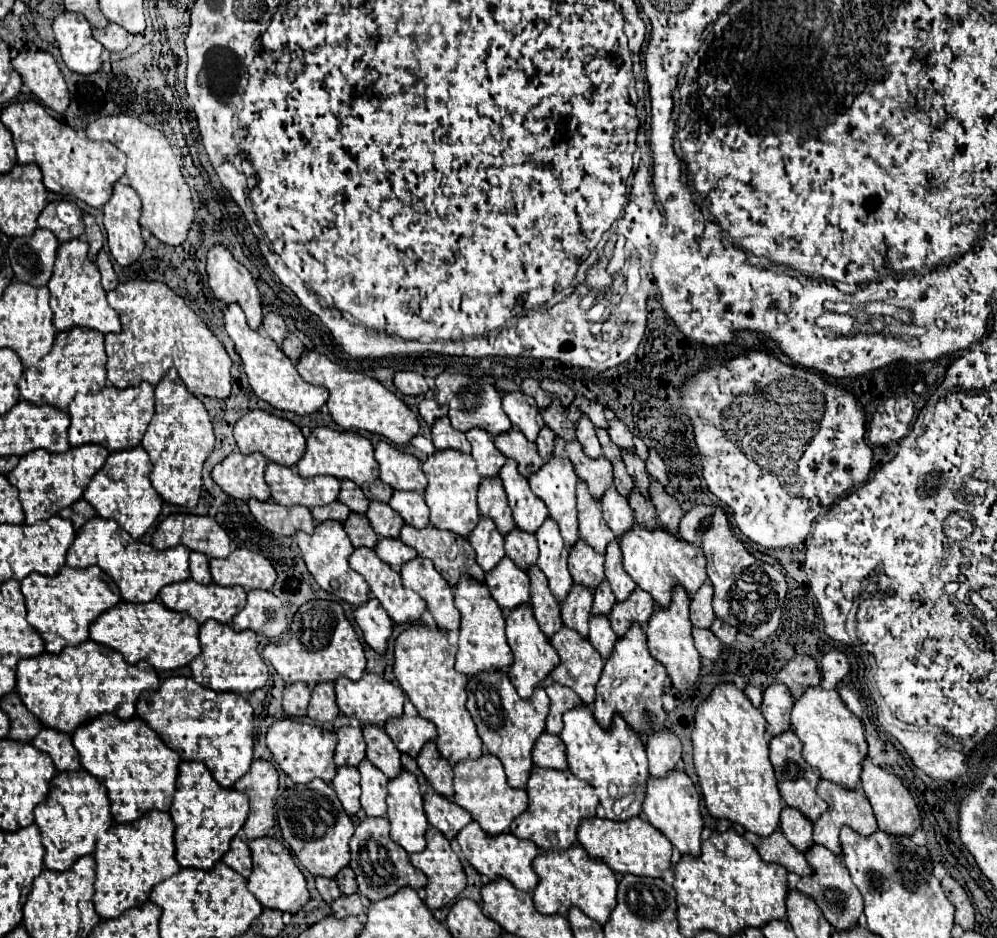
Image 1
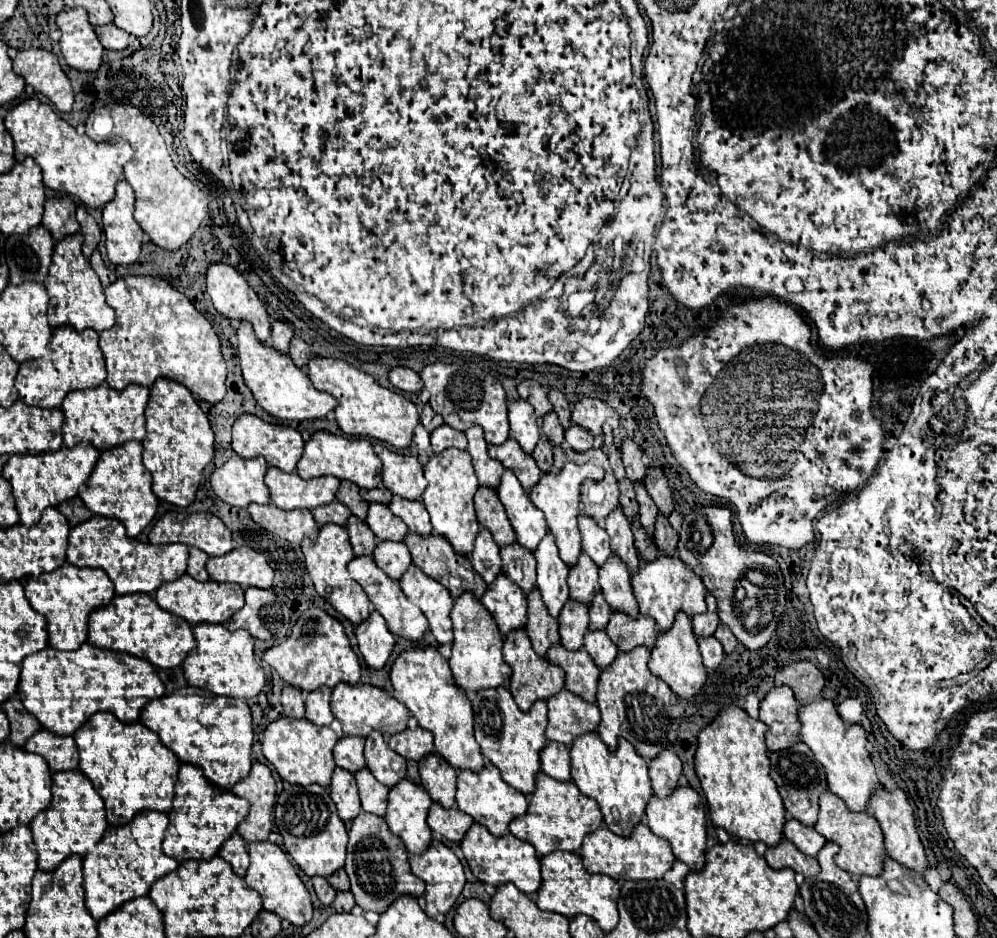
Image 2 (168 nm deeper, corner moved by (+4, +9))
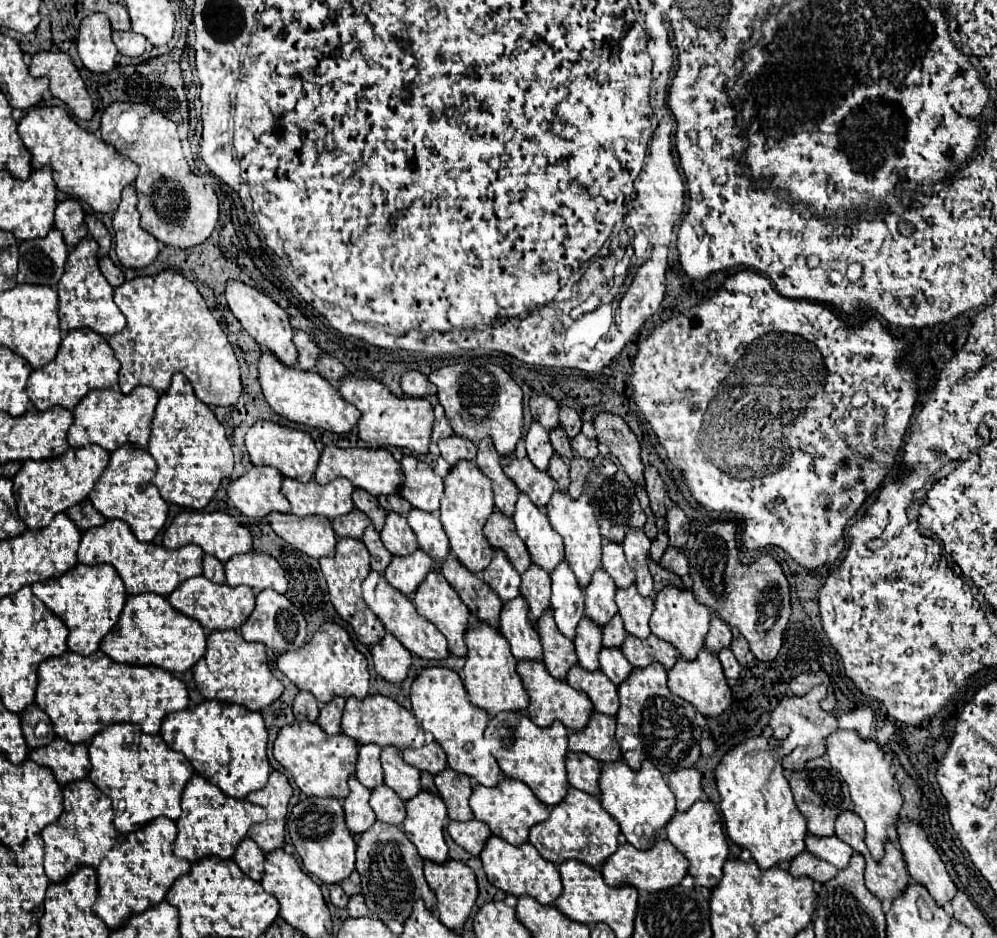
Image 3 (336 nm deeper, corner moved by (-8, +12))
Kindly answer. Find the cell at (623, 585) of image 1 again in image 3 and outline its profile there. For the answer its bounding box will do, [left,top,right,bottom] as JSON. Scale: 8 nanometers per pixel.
[616,585,654,639]

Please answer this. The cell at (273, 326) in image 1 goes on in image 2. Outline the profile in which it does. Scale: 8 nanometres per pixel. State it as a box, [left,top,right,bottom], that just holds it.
[268,320,294,352]

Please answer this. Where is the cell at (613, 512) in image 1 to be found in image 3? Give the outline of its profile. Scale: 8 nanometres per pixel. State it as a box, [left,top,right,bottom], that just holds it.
[624,529,652,597]

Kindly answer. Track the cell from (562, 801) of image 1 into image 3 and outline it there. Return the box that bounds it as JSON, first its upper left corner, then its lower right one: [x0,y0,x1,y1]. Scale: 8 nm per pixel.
[528,787,620,869]

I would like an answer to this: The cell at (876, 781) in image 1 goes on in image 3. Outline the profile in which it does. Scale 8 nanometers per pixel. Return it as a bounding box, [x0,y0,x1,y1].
[898,823,956,907]

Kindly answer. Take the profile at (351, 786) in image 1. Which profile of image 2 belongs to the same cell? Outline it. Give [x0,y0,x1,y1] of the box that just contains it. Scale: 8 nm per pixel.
[330,768,360,820]

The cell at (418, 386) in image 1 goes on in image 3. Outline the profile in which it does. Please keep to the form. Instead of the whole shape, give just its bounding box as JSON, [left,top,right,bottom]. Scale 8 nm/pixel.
[400,371,436,397]

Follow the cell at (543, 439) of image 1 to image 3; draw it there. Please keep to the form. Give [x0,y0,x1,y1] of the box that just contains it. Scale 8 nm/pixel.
[548,455,570,491]

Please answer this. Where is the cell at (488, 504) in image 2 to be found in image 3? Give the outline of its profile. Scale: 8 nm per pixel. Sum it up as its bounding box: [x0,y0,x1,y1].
[484,511,530,575]

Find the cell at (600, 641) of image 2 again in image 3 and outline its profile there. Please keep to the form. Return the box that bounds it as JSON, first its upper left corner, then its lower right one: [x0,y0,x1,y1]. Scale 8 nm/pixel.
[600,649,632,685]

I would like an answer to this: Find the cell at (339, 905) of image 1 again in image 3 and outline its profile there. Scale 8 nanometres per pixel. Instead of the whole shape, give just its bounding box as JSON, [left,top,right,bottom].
[346,895,368,917]

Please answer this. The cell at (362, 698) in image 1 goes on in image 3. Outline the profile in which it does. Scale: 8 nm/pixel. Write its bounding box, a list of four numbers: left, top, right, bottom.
[342,695,424,751]

